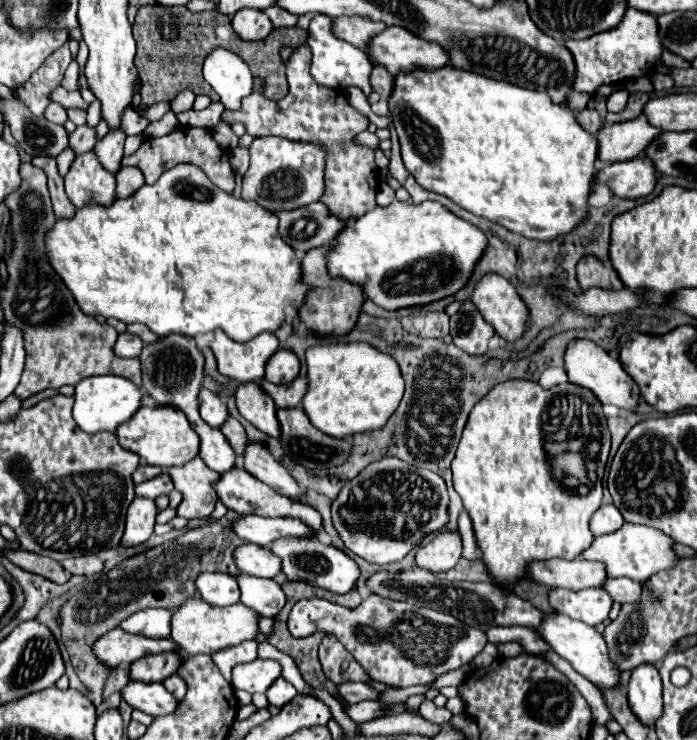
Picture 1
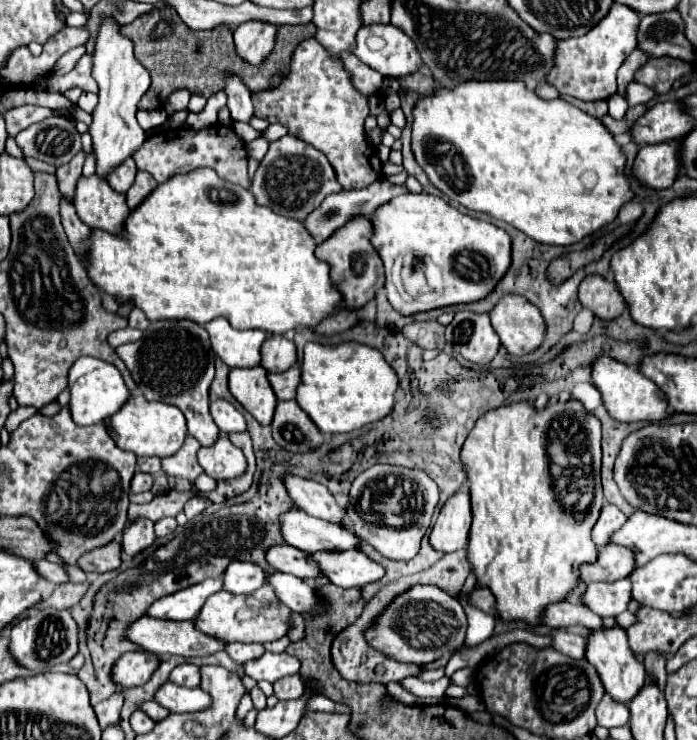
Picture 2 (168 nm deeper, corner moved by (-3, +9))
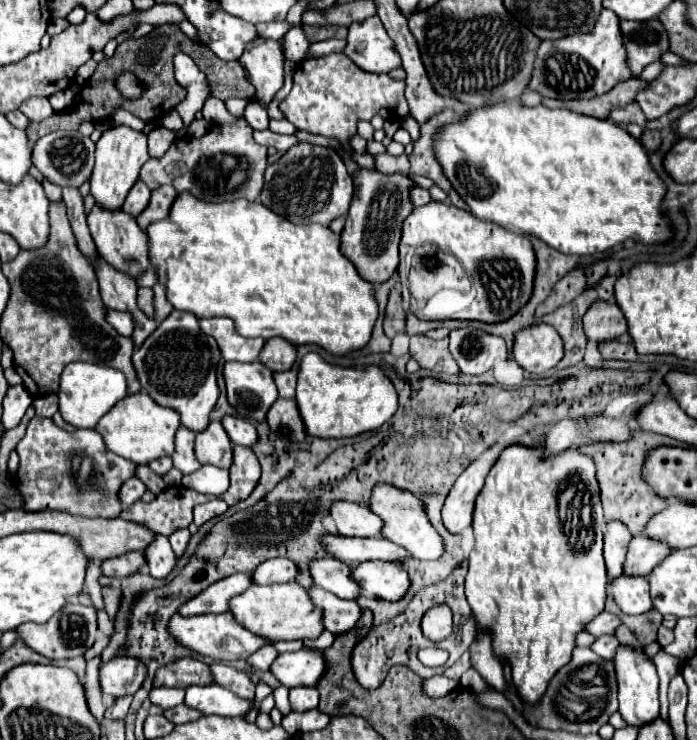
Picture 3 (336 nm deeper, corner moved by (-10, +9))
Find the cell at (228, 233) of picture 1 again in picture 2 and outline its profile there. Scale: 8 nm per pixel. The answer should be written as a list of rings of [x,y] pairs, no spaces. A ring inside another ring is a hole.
[[[197,169],[197,171],[191,171],[187,175],[175,175],[171,177],[167,183],[159,185],[157,191],[153,191],[135,211],[129,213],[127,217],[127,223],[125,223],[125,233],[121,237],[117,235],[109,235],[105,231],[99,231],[99,229],[93,229],[91,231],[91,237],[89,237],[89,261],[85,263],[87,271],[89,271],[89,277],[91,281],[103,291],[103,293],[111,293],[111,295],[117,295],[121,303],[127,303],[127,301],[133,301],[133,307],[139,307],[145,311],[147,319],[149,321],[159,321],[159,319],[191,319],[199,325],[205,325],[209,323],[211,319],[223,315],[231,327],[235,329],[261,329],[265,333],[275,333],[275,335],[283,335],[291,329],[297,329],[297,327],[309,327],[309,329],[315,329],[323,319],[331,317],[337,307],[341,307],[343,303],[343,295],[337,291],[337,287],[333,285],[331,281],[331,267],[329,263],[321,261],[315,257],[315,239],[313,235],[309,235],[309,231],[295,219],[285,219],[283,215],[277,215],[273,213],[269,207],[261,207],[255,203],[253,199],[253,193],[249,189],[243,189],[239,185],[233,185],[233,183],[227,183],[223,179],[217,179],[215,171],[211,169]],[[211,189],[223,189],[227,193],[235,191],[235,197],[229,197],[225,203],[215,203],[211,201],[209,197],[209,191]]]

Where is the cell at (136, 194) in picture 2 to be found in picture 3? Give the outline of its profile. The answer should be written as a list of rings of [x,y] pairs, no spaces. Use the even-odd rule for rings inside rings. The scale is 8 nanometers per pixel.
[[[160,185],[160,187],[152,189],[152,195],[150,195],[150,201],[148,201],[146,209],[138,215],[140,229],[146,231],[146,227],[150,223],[160,221],[160,219],[166,219],[168,209],[170,209],[174,197],[176,197],[176,189],[172,185]]]

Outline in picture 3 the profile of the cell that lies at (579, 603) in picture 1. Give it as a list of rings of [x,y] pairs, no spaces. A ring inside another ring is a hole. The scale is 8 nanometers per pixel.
[[[622,575],[610,581],[608,591],[612,593],[620,611],[626,615],[642,615],[652,609],[646,577],[624,577]]]

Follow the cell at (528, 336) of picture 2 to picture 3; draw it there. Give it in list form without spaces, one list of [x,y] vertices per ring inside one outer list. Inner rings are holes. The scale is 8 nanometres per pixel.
[[[548,323],[524,327],[514,335],[514,359],[530,373],[544,373],[564,357],[558,331]]]

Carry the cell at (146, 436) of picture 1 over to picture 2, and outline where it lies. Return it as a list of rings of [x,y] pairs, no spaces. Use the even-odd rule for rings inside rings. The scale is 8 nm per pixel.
[[[131,397],[117,415],[107,419],[107,429],[119,449],[131,451],[137,457],[169,457],[181,449],[187,435],[185,417],[179,407],[165,405],[161,401],[147,401],[145,397]]]

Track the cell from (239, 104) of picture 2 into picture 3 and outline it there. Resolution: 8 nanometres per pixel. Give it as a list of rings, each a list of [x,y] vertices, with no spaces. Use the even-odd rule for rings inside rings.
[[[246,105],[244,119],[250,123],[252,129],[266,129],[268,127],[268,113],[262,105]]]

